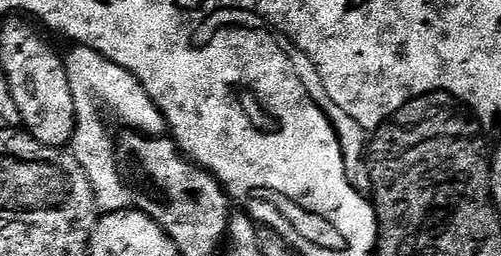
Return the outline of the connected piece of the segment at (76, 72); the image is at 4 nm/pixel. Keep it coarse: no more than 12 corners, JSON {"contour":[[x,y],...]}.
{"contour":[[75,44],[64,57],[78,115],[72,152],[99,210],[131,208],[110,109],[154,109],[124,67]]}

